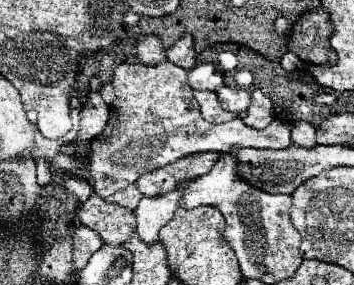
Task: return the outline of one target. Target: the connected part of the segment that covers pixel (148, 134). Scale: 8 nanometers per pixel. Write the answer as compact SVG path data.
M161 61L155 67L139 65L139 63L123 63L113 71L111 85L115 89L115 101L111 105L111 117L101 135L97 135L91 141L91 155L85 161L87 177L95 183L95 193L101 197L109 197L129 183L135 183L141 175L151 173L159 167L165 167L185 155L203 153L203 151L231 151L231 149L243 149L243 147L257 147L257 149L287 149L291 147L289 129L291 125L287 121L275 119L267 129L255 131L253 127L247 127L241 119L233 119L229 123L213 125L207 123L201 117L199 105L193 97L193 89L187 85L187 71L171 61Z

